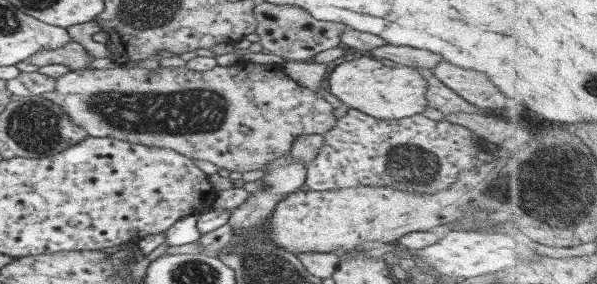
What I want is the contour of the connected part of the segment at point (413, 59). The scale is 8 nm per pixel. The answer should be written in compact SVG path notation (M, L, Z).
M388 44L373 48L373 50L364 52L373 59L386 59L392 61L397 66L405 66L412 69L434 68L442 56L432 54L428 50L418 50L418 48L406 48L406 46L388 46Z

